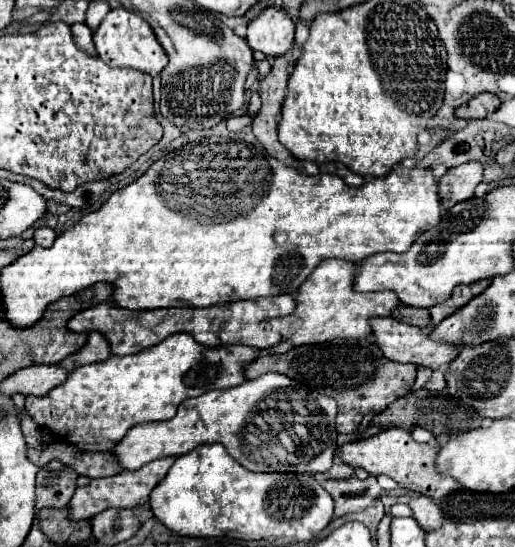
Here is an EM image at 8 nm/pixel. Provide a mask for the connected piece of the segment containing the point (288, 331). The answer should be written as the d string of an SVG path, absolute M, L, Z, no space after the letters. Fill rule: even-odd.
M325 259L315 267L311 279L303 283L297 295L297 307L289 317L274 318L269 321L269 327L281 331L283 339L289 339L293 345L303 343L325 343L335 337L343 339L363 339L371 333L369 319L373 315L389 317L393 309L399 305L399 297L393 291L381 293L357 293L353 289L355 275L359 265L345 259Z

